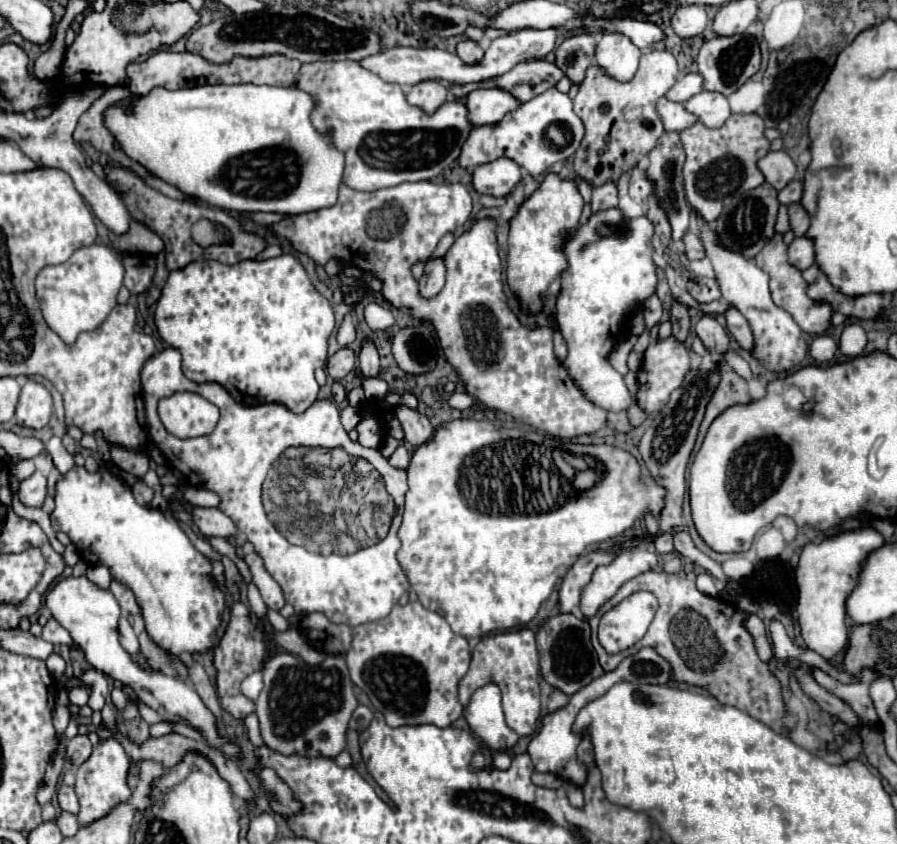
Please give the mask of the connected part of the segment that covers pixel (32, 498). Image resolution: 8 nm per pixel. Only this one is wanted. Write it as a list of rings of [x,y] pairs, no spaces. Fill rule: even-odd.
[[[33,472],[29,478],[25,478],[19,486],[19,500],[25,506],[41,508],[47,498],[47,478],[41,472]]]

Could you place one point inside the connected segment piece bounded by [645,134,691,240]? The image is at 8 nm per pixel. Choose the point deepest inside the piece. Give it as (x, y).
(665, 171)

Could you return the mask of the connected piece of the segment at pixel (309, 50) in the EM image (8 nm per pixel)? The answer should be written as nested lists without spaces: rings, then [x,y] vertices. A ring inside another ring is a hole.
[[[275,6],[265,8],[251,14],[239,16],[223,16],[213,20],[207,26],[195,28],[187,38],[187,52],[195,52],[211,64],[227,64],[235,56],[273,56],[281,54],[287,58],[295,58],[301,64],[305,62],[319,62],[319,60],[361,60],[369,54],[381,50],[379,36],[369,30],[359,30],[345,18],[339,18],[319,6]],[[241,20],[241,32],[239,32]]]

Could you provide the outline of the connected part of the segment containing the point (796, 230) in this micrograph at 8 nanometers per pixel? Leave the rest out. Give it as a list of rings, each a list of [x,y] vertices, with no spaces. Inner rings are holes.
[[[791,204],[789,206],[789,224],[795,236],[805,236],[809,228],[809,216],[801,204]]]

